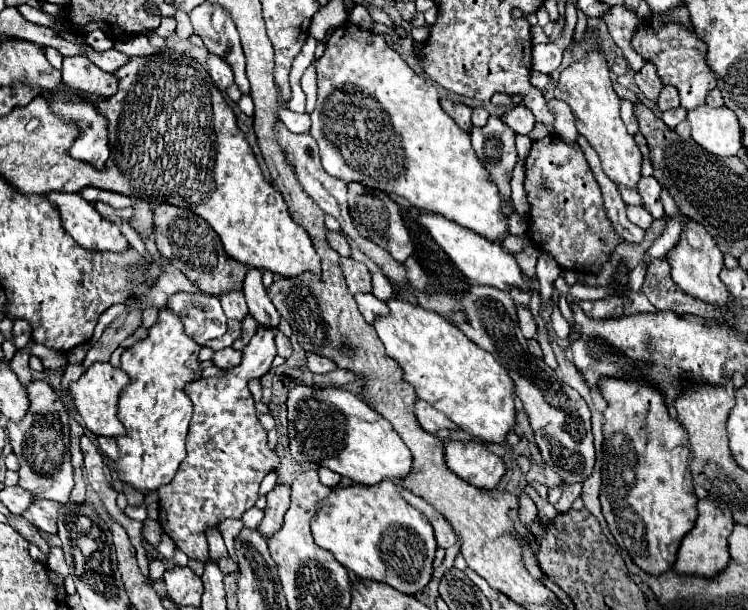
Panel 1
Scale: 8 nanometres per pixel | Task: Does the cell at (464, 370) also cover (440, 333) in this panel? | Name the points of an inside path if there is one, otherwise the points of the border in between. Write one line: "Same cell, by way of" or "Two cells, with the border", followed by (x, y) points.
Same cell, by way of (442, 351)

